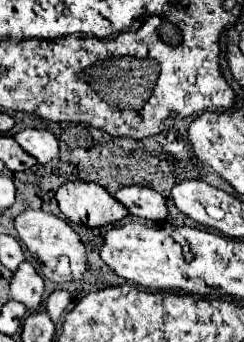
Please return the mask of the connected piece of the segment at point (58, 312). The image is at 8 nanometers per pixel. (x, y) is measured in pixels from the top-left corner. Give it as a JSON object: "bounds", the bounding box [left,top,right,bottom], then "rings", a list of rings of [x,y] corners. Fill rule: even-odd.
{"bounds":[47,289,73,323],"rings":[[[57,289],[55,293],[49,295],[49,299],[47,299],[47,315],[51,317],[53,323],[59,323],[61,315],[67,311],[71,301],[73,299],[71,299],[71,293],[67,289]]]}

